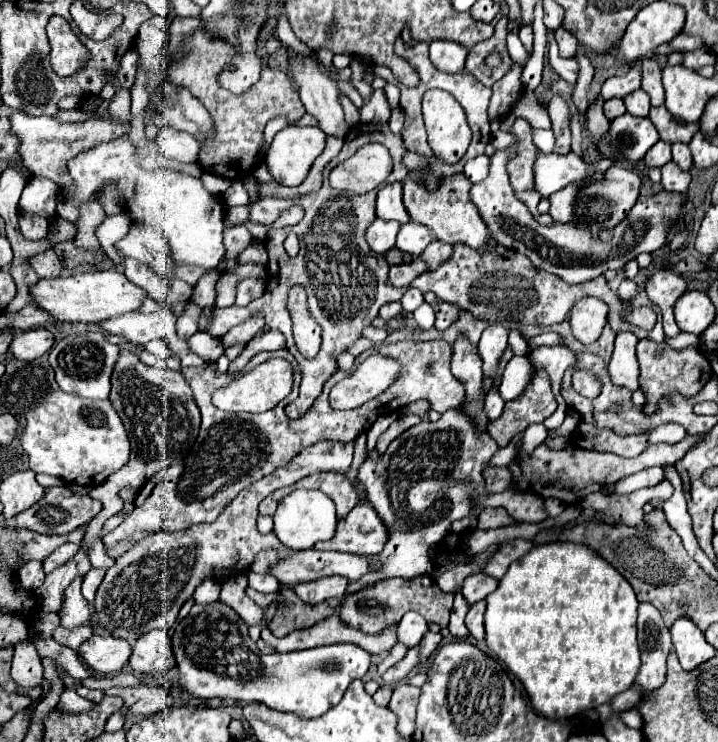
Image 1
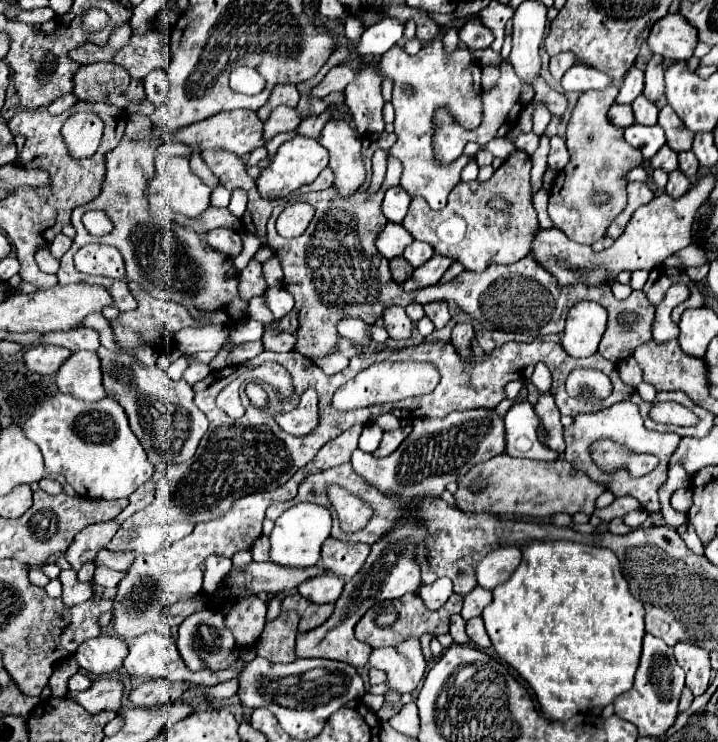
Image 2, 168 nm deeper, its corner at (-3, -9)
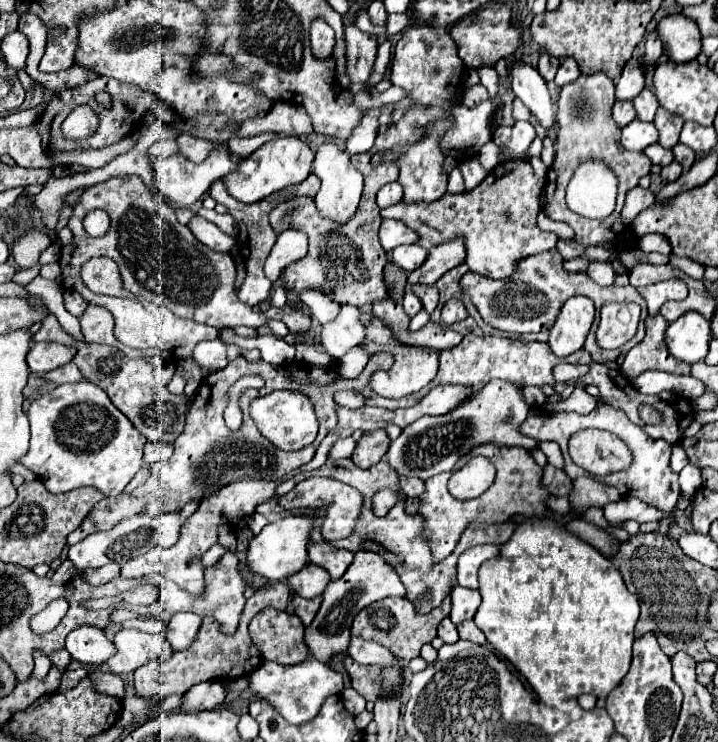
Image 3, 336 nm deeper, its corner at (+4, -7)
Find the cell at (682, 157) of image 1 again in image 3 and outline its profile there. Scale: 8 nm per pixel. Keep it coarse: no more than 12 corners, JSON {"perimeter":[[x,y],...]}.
{"perimeter":[[677,143],[673,147],[675,161],[685,171],[695,163],[697,153],[687,145]]}

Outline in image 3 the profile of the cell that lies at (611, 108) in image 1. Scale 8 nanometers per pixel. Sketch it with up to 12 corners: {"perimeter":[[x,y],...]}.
{"perimeter":[[617,101],[613,119],[619,127],[629,125],[635,117],[631,101]]}

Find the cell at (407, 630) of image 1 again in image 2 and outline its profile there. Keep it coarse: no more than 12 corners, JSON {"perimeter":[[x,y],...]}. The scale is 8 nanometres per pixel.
{"perimeter":[[416,637],[374,649],[390,689],[412,693],[426,671]]}

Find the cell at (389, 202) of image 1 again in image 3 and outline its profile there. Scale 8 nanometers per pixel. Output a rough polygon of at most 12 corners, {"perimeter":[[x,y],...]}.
{"perimeter":[[387,183],[377,193],[377,205],[387,207],[403,199],[403,187]]}

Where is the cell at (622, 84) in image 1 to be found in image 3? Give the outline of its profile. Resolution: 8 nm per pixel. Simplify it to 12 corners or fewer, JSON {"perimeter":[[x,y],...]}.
{"perimeter":[[629,59],[619,81],[617,99],[635,99],[645,87],[639,59]]}

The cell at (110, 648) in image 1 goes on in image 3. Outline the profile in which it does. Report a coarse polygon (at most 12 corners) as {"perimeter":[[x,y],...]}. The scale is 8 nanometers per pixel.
{"perimeter":[[95,625],[67,635],[69,655],[89,667],[115,653],[113,641]]}

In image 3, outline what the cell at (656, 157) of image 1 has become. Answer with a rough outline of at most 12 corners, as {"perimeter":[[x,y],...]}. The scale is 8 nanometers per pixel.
{"perimeter":[[659,143],[645,149],[655,165],[669,165],[673,161],[671,149]]}

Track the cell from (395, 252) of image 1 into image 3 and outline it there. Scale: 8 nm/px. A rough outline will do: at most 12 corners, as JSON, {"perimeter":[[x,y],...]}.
{"perimeter":[[389,261],[385,285],[393,301],[401,301],[407,287],[407,273]]}

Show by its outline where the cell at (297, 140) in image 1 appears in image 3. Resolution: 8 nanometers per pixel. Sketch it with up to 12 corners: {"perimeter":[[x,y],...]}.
{"perimeter":[[277,135],[221,181],[251,205],[301,183],[313,151]]}

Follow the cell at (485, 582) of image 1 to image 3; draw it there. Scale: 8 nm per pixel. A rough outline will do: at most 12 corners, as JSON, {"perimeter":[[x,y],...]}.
{"perimeter":[[455,587],[449,619],[459,625],[473,619],[481,603],[479,591]]}

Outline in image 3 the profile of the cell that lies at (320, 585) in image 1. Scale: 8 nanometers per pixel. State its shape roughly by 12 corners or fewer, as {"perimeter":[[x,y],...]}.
{"perimeter":[[307,563],[287,577],[297,595],[313,599],[331,577],[323,567]]}

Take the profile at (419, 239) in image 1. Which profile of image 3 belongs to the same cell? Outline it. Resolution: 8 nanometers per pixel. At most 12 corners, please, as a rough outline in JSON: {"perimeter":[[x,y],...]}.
{"perimeter":[[399,245],[391,261],[405,271],[415,271],[427,259],[421,245]]}

